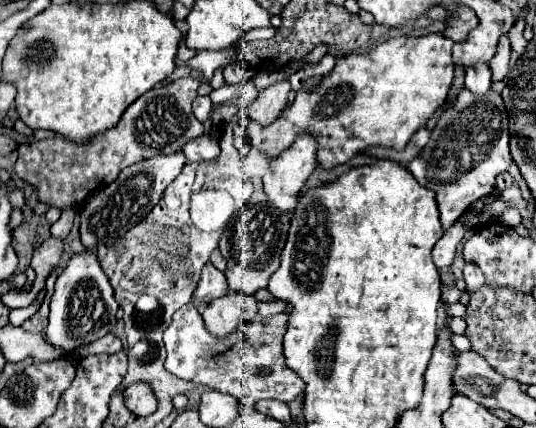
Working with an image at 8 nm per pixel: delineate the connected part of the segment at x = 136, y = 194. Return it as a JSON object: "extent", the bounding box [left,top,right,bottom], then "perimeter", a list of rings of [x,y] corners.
{"extent":[81,151,185,249],"perimeter":[[[183,151],[173,155],[157,155],[153,159],[135,163],[121,171],[121,175],[101,191],[89,197],[89,201],[81,207],[81,241],[87,249],[97,249],[99,243],[105,247],[111,247],[127,229],[133,229],[135,223],[143,221],[147,213],[153,209],[153,205],[163,197],[167,185],[175,181],[175,177],[181,173],[185,165]]]}

